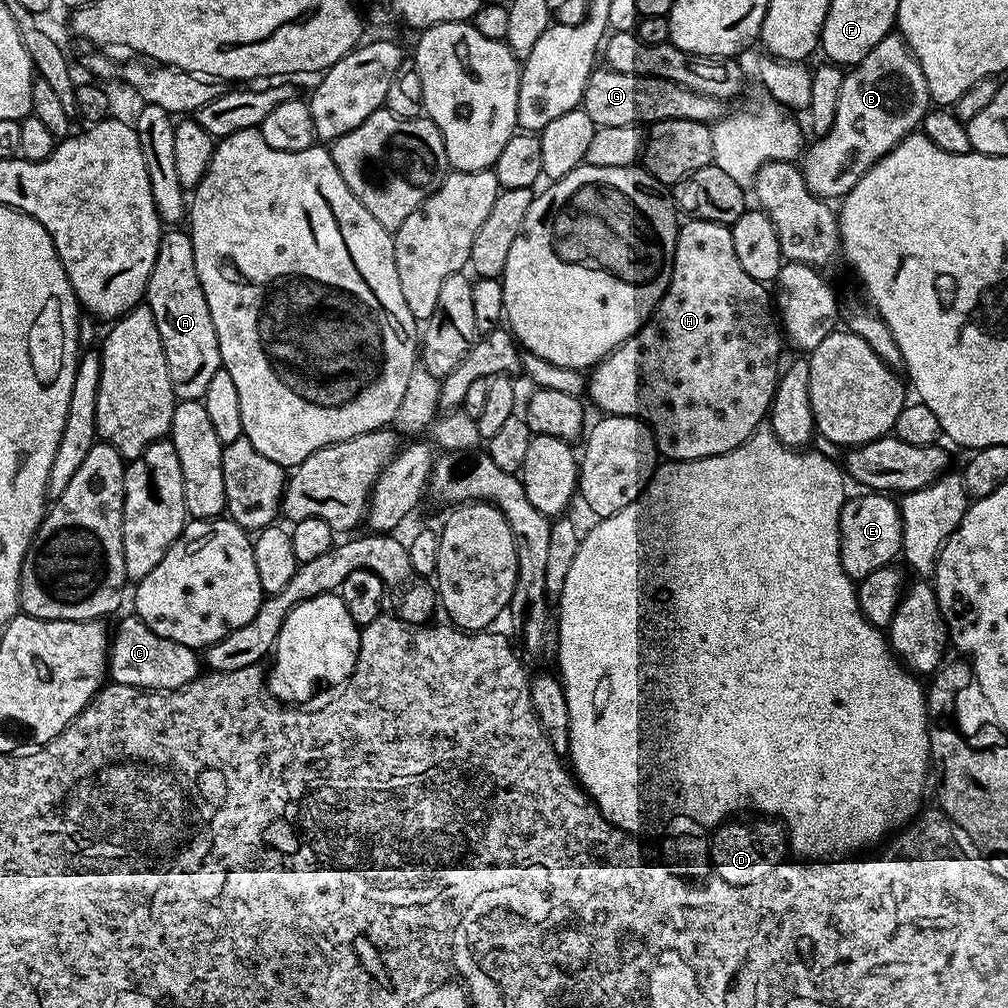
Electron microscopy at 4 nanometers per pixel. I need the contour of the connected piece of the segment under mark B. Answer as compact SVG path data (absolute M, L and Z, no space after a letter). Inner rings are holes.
M890 34L862 58L862 62L855 65L845 75L838 94L837 113L834 114L834 124L825 136L819 137L816 144L809 143L802 156L802 171L804 182L810 191L822 200L829 202L843 198L848 191L874 166L881 156L885 156L895 144L900 143L905 136L911 136L923 125L924 116L930 110L930 97L926 78L912 57L912 51L904 37Z

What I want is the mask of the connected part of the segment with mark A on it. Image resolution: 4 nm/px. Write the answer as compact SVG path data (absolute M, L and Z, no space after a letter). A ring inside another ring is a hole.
M165 231L161 235L158 256L154 258L154 270L150 270L146 302L154 314L154 322L158 322L158 334L162 334L162 350L166 350L166 366L170 370L177 401L203 400L210 378L214 378L222 365L214 322L210 318L210 306L206 306L206 294L202 294L202 282L198 282L198 270L194 266L194 246L187 231Z

